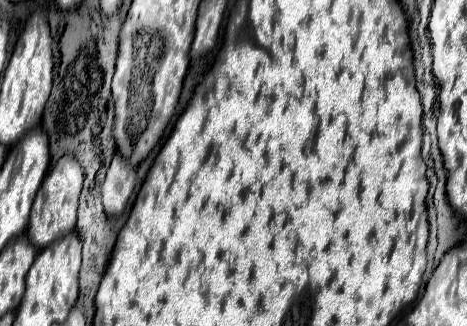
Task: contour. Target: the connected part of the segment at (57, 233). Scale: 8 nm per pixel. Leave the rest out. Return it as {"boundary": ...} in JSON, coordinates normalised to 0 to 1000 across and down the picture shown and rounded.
{"boundary":[[[135,475],[122,494],[122,506],[92,549],[92,567],[84,574],[71,641],[66,641],[58,727],[71,745],[71,758],[92,764],[105,745],[139,727],[148,709],[161,702],[165,610],[169,610],[169,592],[173,592],[173,567],[178,567],[178,518],[173,518],[169,494],[156,475]]]}

